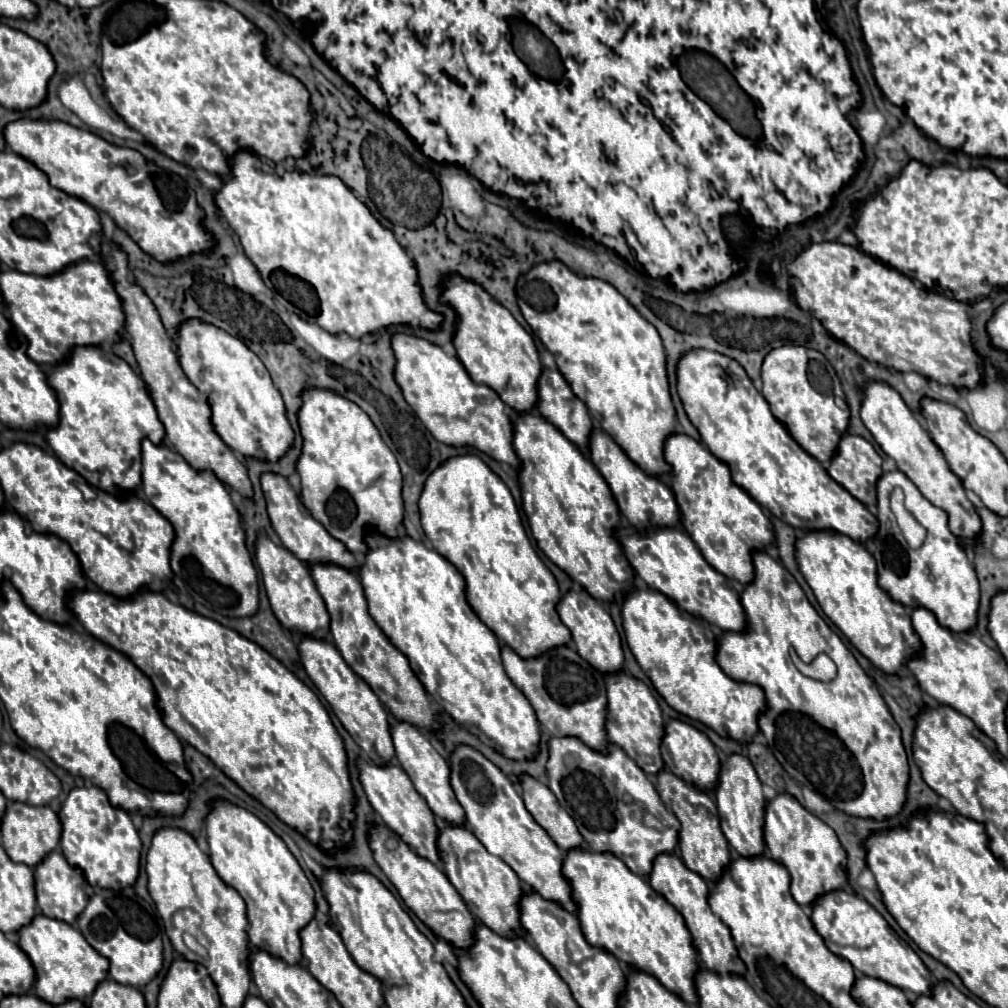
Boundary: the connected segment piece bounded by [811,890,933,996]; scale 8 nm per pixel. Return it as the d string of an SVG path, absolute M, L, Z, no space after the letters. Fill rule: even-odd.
M833 890L813 904L811 920L815 924L815 930L825 940L827 948L833 954L851 962L853 968L861 974L869 978L879 978L917 996L931 996L933 982L923 960L889 928L887 920L863 898L847 894L845 890Z

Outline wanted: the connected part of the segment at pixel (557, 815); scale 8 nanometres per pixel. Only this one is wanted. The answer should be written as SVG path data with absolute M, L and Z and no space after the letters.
M521 776L521 788L525 808L561 850L569 852L583 846L583 836L573 818L559 806L557 798L543 782L531 776Z

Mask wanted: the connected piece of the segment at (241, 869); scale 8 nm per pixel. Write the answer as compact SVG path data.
M231 802L213 804L207 816L207 842L213 868L247 904L251 946L287 964L303 964L299 932L315 916L315 890L285 842L257 816Z

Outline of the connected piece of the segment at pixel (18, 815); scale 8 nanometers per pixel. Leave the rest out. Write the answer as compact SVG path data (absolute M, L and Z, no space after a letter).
M7 802L7 812L1 822L1 844L13 862L27 864L29 868L39 866L43 858L57 848L59 838L61 838L61 822L59 816L49 806Z

